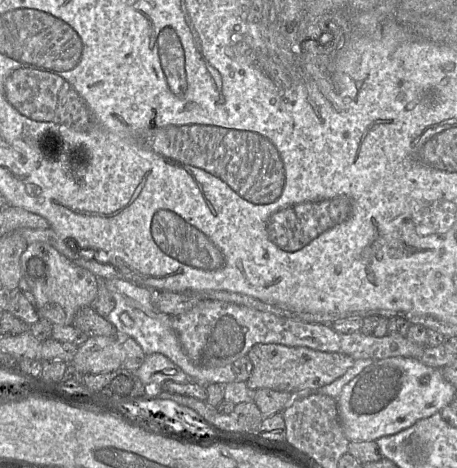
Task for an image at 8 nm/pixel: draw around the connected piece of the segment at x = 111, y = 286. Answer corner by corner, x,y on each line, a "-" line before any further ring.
120,278
106,279
105,286
115,300
115,307
105,319
114,325
120,337
133,338
141,346
146,355
154,353
163,354
198,384
227,384
236,380
232,365
204,368
195,365
189,359
173,328
173,317
160,312
154,305
154,294
161,291
152,291
150,288
136,285

